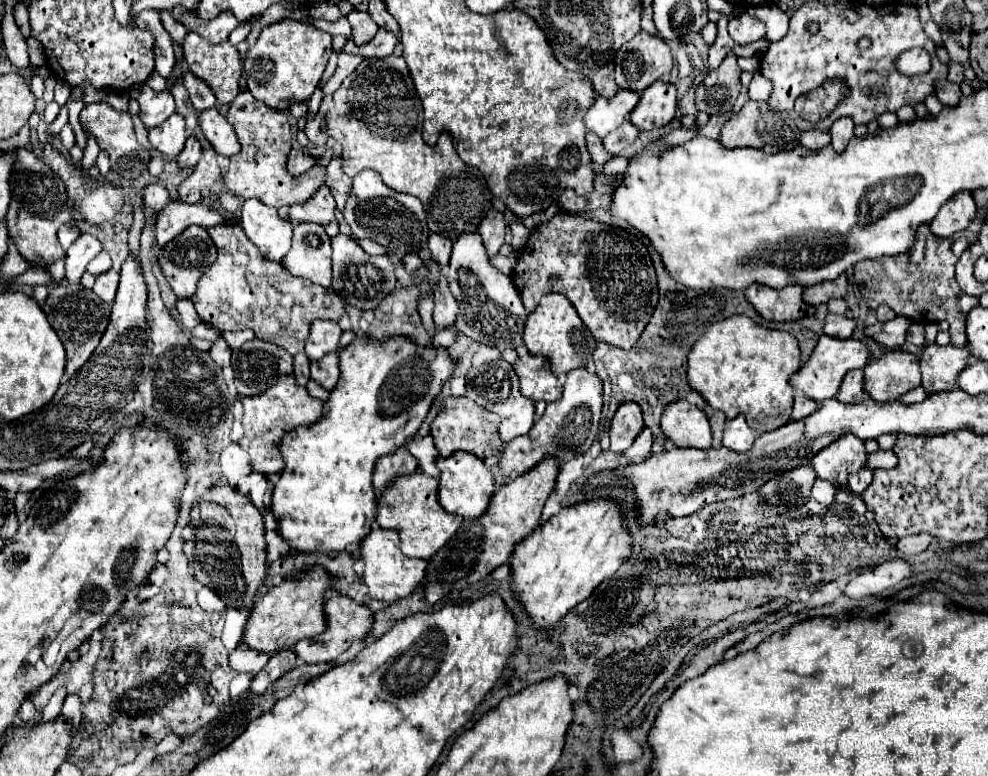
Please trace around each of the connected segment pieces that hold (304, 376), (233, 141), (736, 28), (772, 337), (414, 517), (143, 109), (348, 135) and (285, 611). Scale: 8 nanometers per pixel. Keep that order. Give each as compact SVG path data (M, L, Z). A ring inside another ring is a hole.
M306 353L294 355L294 377L296 383L302 387L310 381L310 359L306 357Z
M216 107L202 111L200 127L218 155L232 157L242 149L238 143L238 137L234 135L234 127L230 127L230 123L220 115L220 111Z
M744 13L742 17L732 17L730 19L728 33L738 45L748 45L748 43L758 41L766 35L766 25L760 19Z
M732 315L720 323L714 323L688 355L688 379L690 387L698 391L712 409L720 409L728 419L744 415L746 423L758 433L774 431L790 421L790 407L794 403L794 389L790 387L790 375L800 369L800 345L794 335L778 329L766 329L754 323L746 315Z
M424 473L398 477L378 499L378 525L382 529L396 529L400 533L400 549L406 557L430 559L434 557L462 525L460 515L442 511L438 503L438 479Z
M146 83L134 87L132 97L136 97L140 103L140 119L146 125L146 129L164 123L176 111L176 103L170 91L154 93Z
M404 57L364 59L336 93L322 99L320 113L326 113L326 137L334 137L344 147L342 171L348 177L362 169L374 169L394 191L418 197L426 209L432 233L456 241L464 233L478 231L478 223L490 209L492 193L482 173L458 159L450 135L444 133L434 147L424 143L424 111Z
M324 567L304 569L298 575L284 579L278 587L268 589L258 603L246 623L246 631L242 641L262 653L276 653L280 649L290 649L296 645L298 639L314 637L326 629L326 615L324 615L324 593L334 587L332 575Z

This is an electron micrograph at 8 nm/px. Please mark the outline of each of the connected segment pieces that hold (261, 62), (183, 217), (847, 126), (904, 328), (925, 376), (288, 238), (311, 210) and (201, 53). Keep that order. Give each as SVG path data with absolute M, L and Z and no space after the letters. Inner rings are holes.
M282 19L270 27L264 27L244 59L248 91L272 109L288 109L294 103L308 101L318 87L330 51L332 35L316 29L310 23Z
M172 201L168 203L158 221L156 221L156 243L158 247L164 247L166 243L170 243L170 239L178 237L184 229L188 229L190 225L202 225L202 227L212 227L222 223L224 219L220 217L218 211L212 211L204 205L188 205L188 203L180 203L180 201Z
M846 117L836 119L834 125L832 125L832 129L830 129L830 135L832 135L832 147L834 147L834 151L840 153L842 149L846 149L848 141L854 135L854 121L846 119Z
M894 317L892 321L886 323L876 323L866 327L866 335L874 337L876 341L880 341L884 347L900 347L906 341L908 329L910 329L912 321L906 317Z
M930 345L924 349L920 357L920 371L922 371L922 387L926 393L950 391L956 387L958 375L968 367L970 351L966 347L954 345Z
M246 199L240 207L240 221L248 239L270 261L282 261L292 243L292 223L278 215L278 209L266 207L260 199Z
M322 185L318 189L318 193L314 195L314 199L310 199L302 205L290 207L290 221L292 223L314 221L318 225L328 225L330 221L334 221L334 213L336 213L336 201L334 201L330 189L326 185Z
M190 31L182 43L182 49L184 49L184 61L188 63L188 69L200 77L202 81L206 81L210 85L210 89L214 91L218 103L230 103L234 101L234 97L238 95L238 79L242 75L242 59L240 59L240 53L238 49L226 41L226 43L220 43L220 45L212 45L210 41L202 39L198 33Z

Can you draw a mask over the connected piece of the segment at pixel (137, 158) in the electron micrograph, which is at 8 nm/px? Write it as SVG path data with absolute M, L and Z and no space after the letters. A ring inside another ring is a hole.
M92 103L82 109L80 123L84 123L88 127L88 131L96 137L100 149L106 149L110 153L110 165L112 165L114 173L118 173L124 179L136 179L146 171L150 153L136 141L134 123L132 123L132 117L128 111L116 111L108 103Z

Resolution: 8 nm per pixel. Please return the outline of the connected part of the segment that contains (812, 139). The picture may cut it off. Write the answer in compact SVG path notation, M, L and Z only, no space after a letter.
M802 131L800 143L806 149L822 149L830 143L830 135L826 131Z

